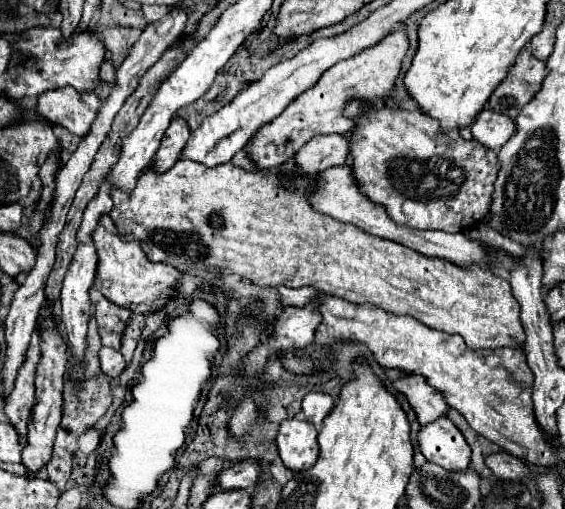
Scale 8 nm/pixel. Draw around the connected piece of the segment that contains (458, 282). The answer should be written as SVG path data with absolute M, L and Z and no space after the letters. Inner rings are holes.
M180 159L164 173L156 173L154 167L142 171L136 187L130 193L112 189L114 209L110 217L124 239L140 241L140 247L150 261L168 263L178 271L208 271L222 275L236 273L262 287L310 285L320 289L320 293L328 293L350 303L374 303L384 311L410 315L430 329L462 335L466 345L472 349L524 347L526 333L520 321L520 303L512 295L512 287L506 279L488 269L480 269L478 265L464 269L446 259L426 257L396 241L380 239L364 233L356 225L348 225L318 213L304 197L304 191L310 185L310 177L302 175L300 181L296 181L296 191L288 191L282 189L278 171L242 169L234 163L206 167L198 161Z

